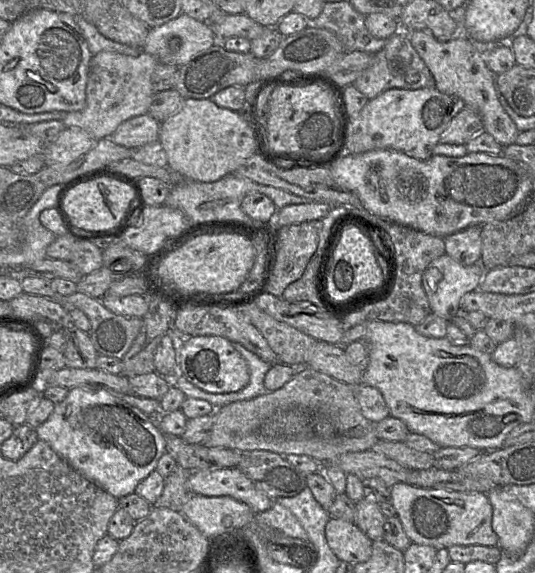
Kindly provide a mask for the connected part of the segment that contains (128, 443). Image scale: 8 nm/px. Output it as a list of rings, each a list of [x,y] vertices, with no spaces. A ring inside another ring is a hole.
[[[80,387],[69,389],[67,397],[55,408],[36,432],[72,468],[94,482],[116,499],[135,492],[137,485],[156,470],[157,463],[166,452],[165,435],[155,420],[121,399],[122,394],[108,390],[91,390]]]

